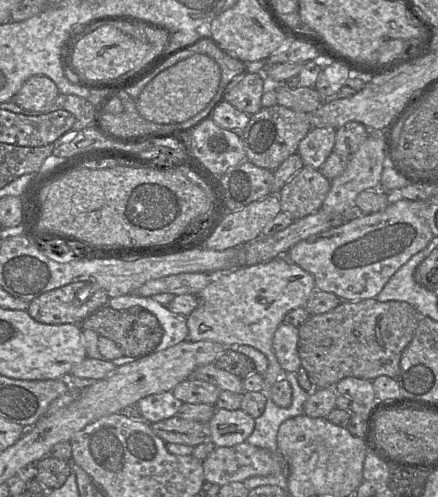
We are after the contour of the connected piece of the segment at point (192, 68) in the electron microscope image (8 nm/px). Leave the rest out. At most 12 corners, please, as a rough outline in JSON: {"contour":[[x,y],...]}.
{"contour":[[195,53],[157,74],[136,99],[158,124],[204,110],[221,79]]}

